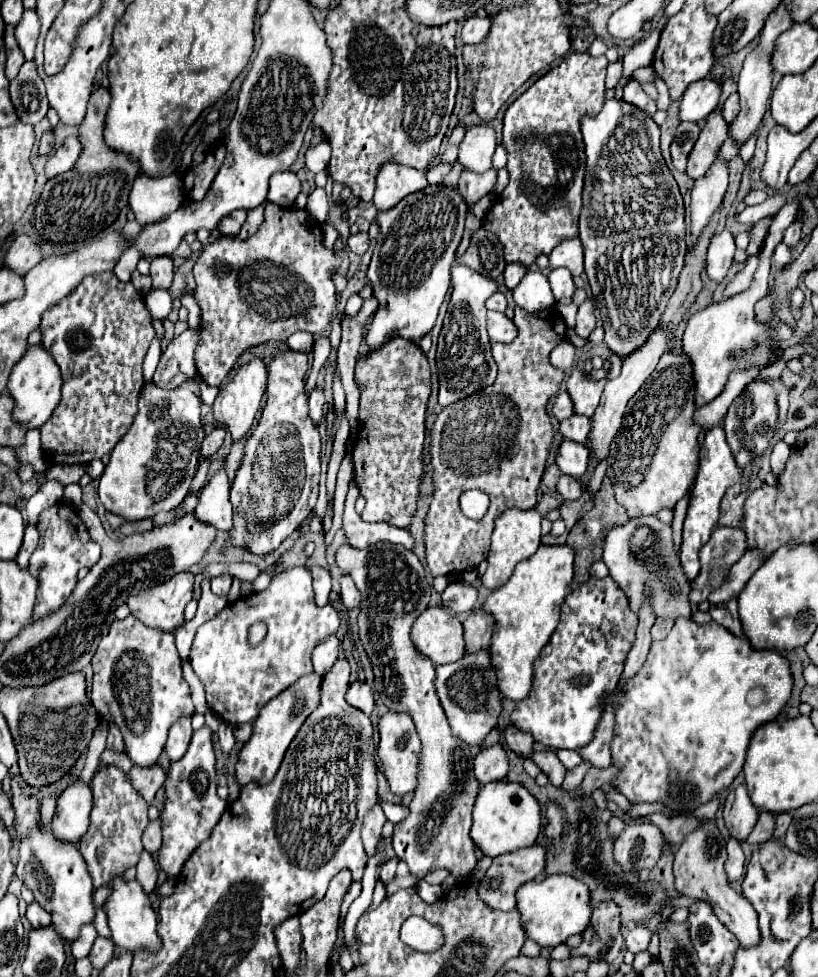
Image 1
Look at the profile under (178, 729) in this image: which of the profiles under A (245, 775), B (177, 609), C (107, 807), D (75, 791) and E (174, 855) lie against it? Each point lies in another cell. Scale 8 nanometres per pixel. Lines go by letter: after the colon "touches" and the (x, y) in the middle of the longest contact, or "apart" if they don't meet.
A: apart
B: apart
C: apart
D: apart
E: touches (186, 750)

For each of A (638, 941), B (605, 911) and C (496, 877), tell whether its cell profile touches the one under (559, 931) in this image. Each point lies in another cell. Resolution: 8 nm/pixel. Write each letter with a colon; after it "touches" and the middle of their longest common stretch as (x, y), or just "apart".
A: apart
B: touches (589, 921)
C: touches (522, 886)

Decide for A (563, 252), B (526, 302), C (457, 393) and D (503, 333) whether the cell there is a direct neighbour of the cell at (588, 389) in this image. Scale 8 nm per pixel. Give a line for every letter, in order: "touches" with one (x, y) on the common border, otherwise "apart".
A: apart
B: apart
C: apart
D: apart

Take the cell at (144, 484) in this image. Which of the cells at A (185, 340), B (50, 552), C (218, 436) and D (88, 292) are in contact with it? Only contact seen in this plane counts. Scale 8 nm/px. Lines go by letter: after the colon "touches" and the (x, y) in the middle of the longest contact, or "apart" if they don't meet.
A: touches (164, 388)
B: apart
C: touches (200, 448)
D: touches (133, 419)

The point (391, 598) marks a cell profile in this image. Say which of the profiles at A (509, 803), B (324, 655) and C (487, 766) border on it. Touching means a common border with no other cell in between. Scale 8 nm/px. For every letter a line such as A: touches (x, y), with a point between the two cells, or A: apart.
A: touches (472, 817)
B: apart
C: touches (475, 773)

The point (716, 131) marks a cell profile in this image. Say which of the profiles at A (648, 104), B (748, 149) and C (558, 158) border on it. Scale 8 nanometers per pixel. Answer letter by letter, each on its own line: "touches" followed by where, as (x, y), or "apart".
A: apart
B: apart
C: apart

